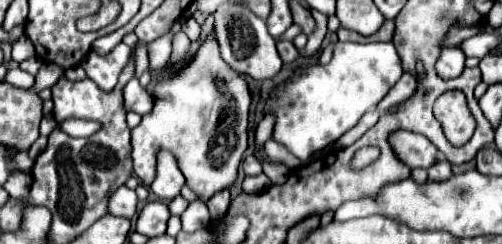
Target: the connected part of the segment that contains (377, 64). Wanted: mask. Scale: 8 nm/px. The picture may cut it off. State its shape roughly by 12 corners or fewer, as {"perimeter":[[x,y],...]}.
{"perimeter":[[340,43],[272,89],[272,139],[336,143],[404,73],[394,43]]}

